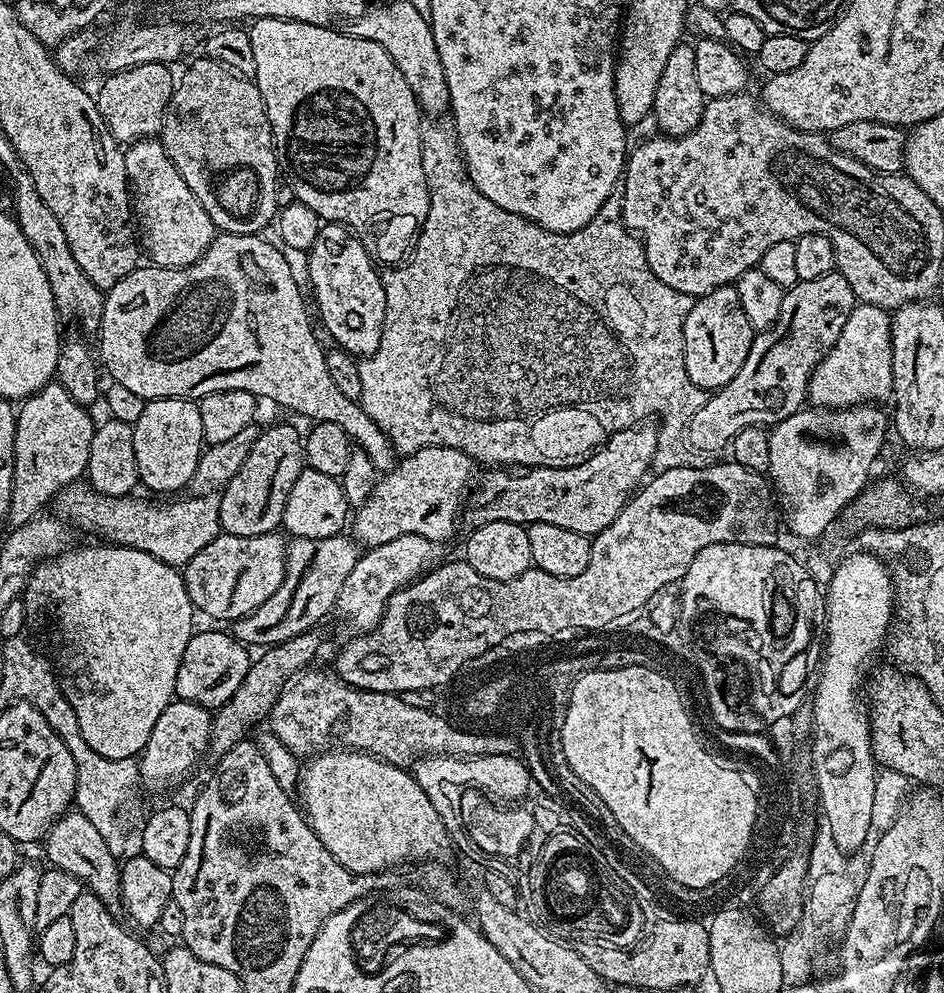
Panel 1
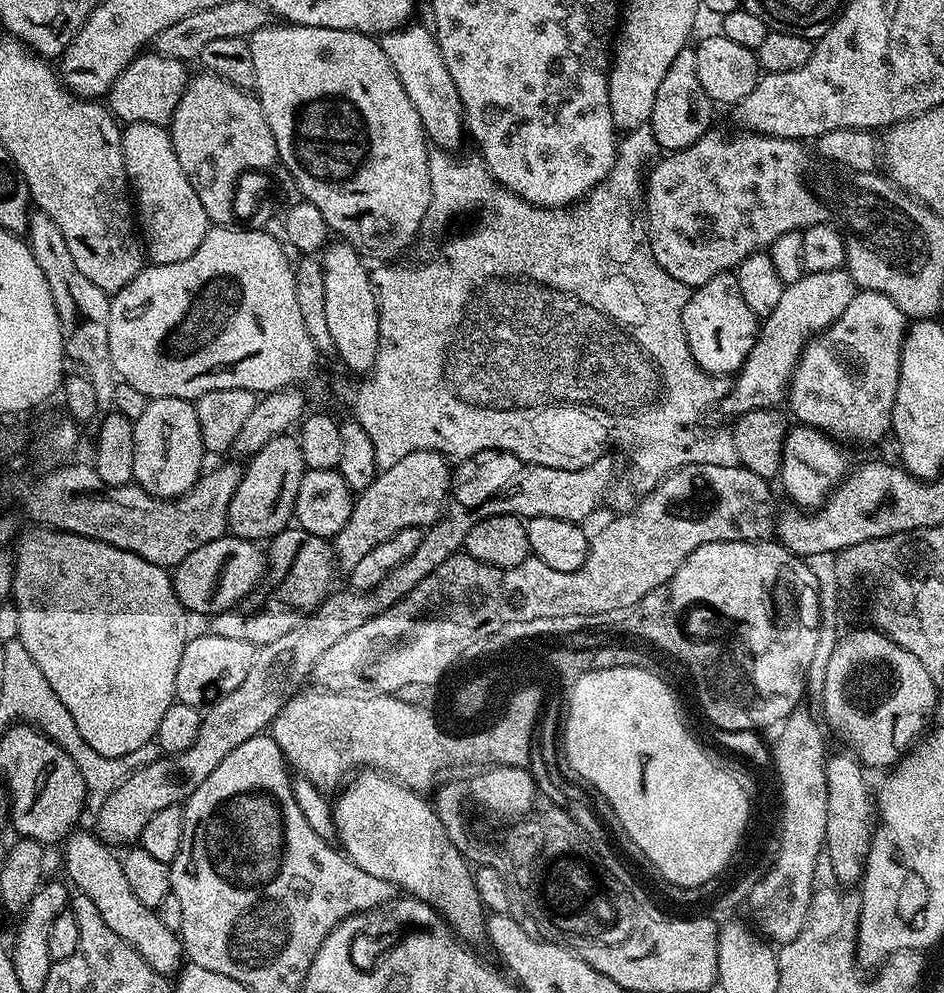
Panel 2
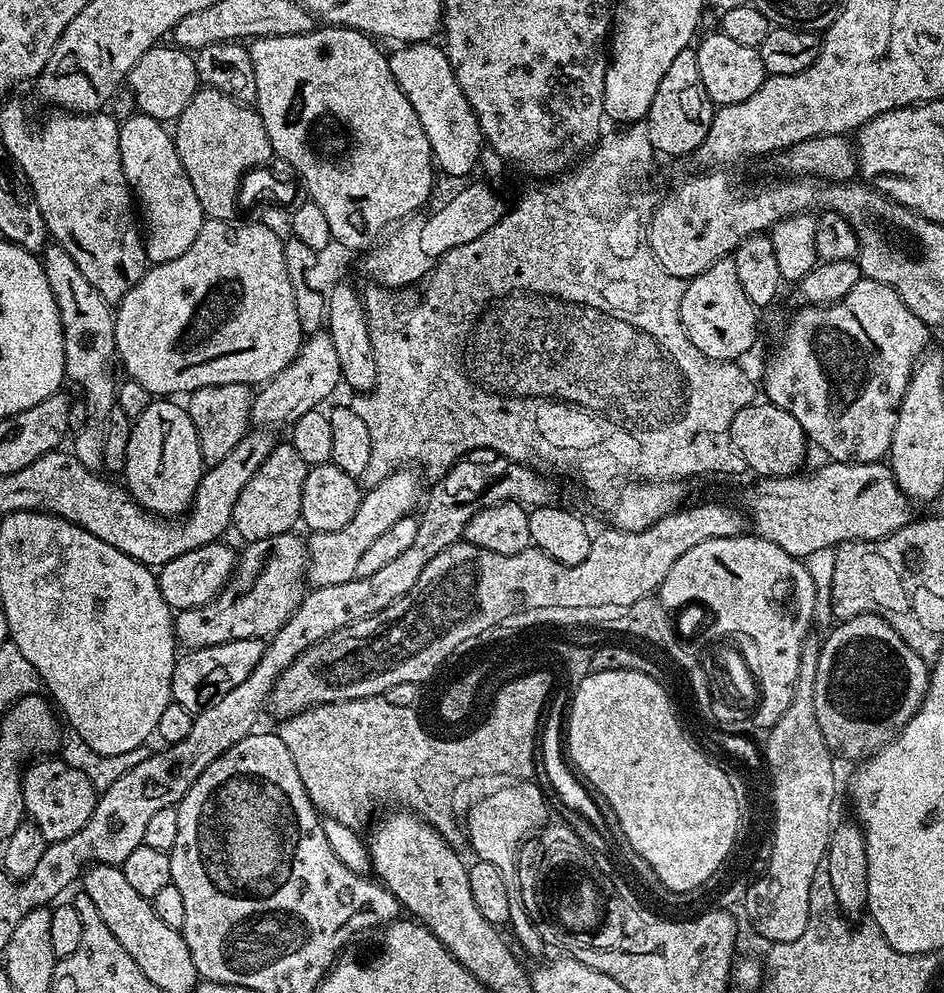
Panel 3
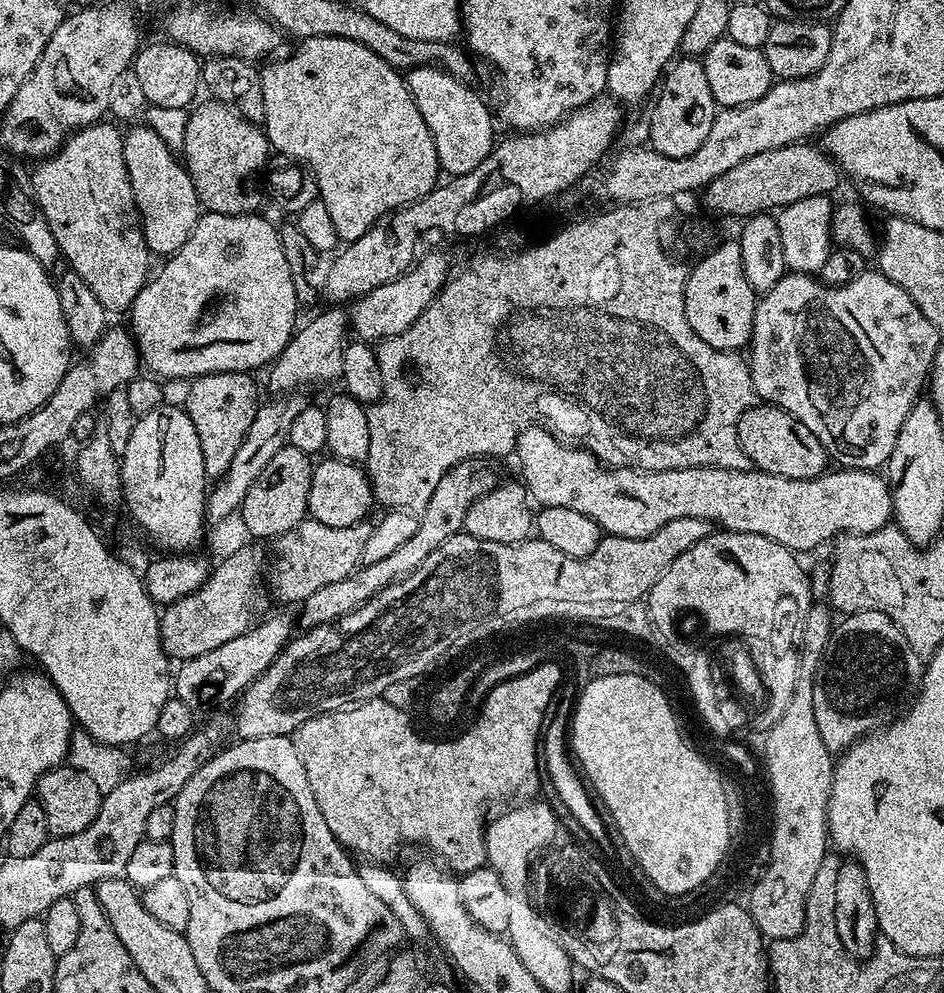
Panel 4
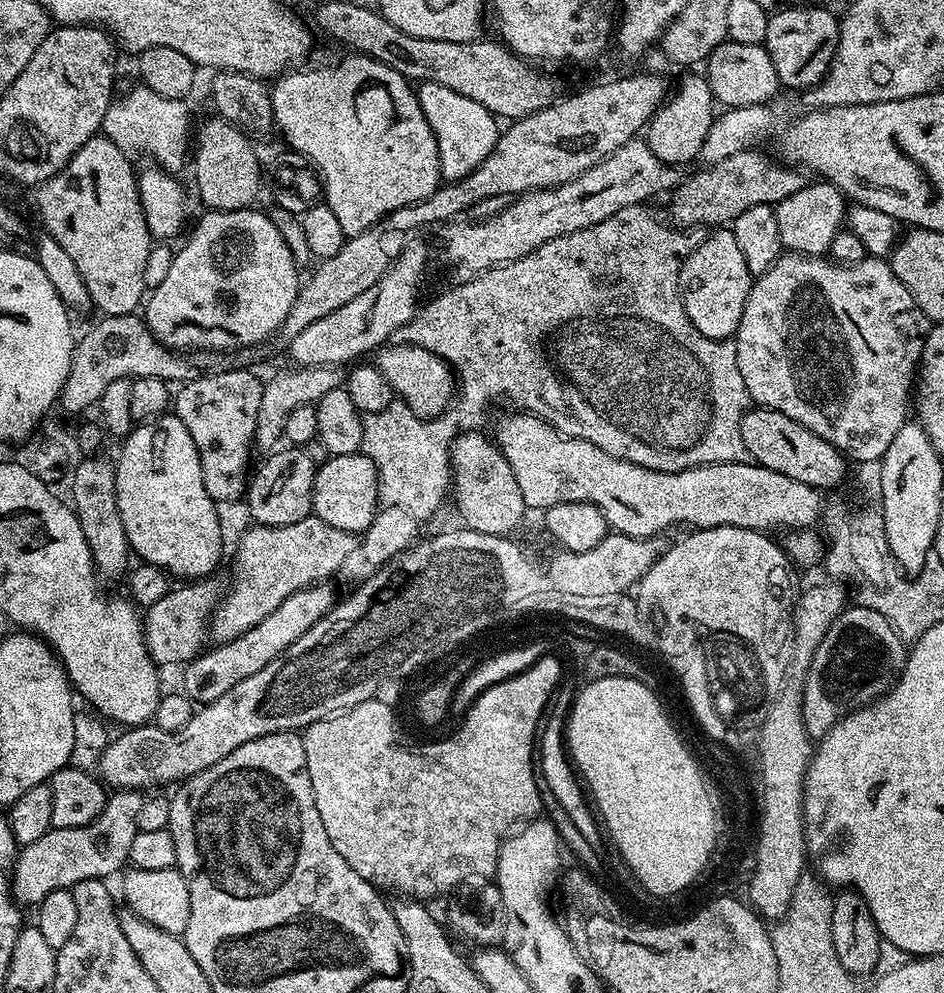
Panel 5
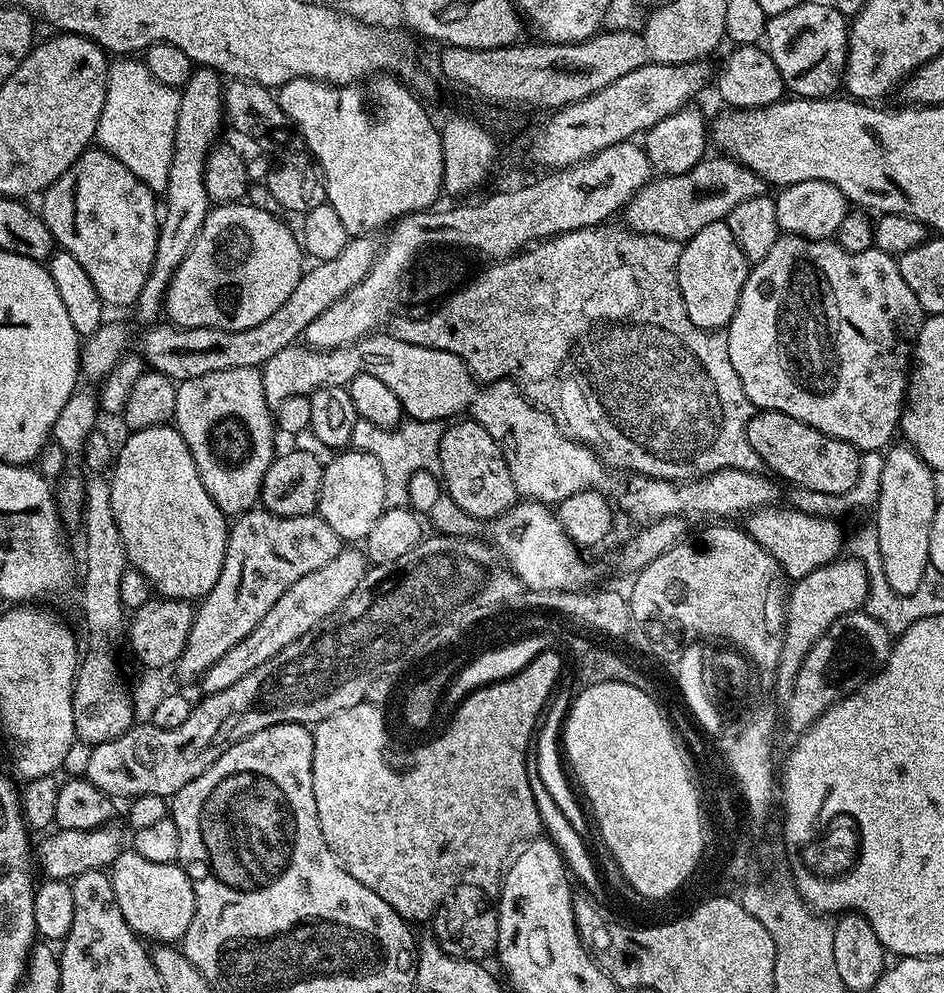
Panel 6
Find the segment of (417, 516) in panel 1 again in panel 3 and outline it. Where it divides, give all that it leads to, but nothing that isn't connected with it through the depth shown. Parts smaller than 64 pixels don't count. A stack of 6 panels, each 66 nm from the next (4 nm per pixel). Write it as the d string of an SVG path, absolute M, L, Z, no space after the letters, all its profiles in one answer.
M408 466L391 472L386 478L382 478L382 482L371 485L361 495L358 510L354 510L354 518L350 518L350 522L346 522L346 526L342 526L342 530L312 532L309 535L310 538L307 537L306 540L308 549L307 583L317 588L338 586L338 582L350 582L357 576L358 562L362 559L362 554L366 554L367 548L383 532L390 530L390 526L394 526L394 522L398 522L398 518L413 515L417 511L422 500L419 475L421 476L419 471Z

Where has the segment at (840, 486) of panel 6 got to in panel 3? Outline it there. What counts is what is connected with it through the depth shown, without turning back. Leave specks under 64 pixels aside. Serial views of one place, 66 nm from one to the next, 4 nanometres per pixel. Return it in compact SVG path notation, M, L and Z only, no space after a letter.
M767 402L748 404L730 422L730 438L734 450L747 462L749 469L760 478L795 476L804 464L804 455L810 449L808 435L802 430L798 418L786 410Z

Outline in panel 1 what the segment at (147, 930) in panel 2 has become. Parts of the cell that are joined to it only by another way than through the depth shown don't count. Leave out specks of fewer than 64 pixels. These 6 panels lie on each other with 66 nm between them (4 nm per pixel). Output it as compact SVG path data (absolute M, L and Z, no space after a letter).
M69 810L59 816L48 835L42 841L44 852L48 855L47 863L58 870L66 870L66 874L74 874L87 891L93 892L105 906L116 914L121 911L120 898L120 864L114 854L110 854L110 846L106 846L106 838L98 834L97 828L75 810Z

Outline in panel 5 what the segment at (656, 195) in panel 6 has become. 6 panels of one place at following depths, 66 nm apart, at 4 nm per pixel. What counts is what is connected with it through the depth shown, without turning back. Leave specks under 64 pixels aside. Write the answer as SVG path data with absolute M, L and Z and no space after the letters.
M749 150L722 158L722 162L717 164L701 167L701 172L694 176L685 175L671 197L675 223L728 226L734 218L738 218L738 214L742 214L742 210L750 210L750 206L759 204L775 206L782 202L782 198L790 198L794 190L804 188L806 176L801 169L773 160L767 160L760 150Z

